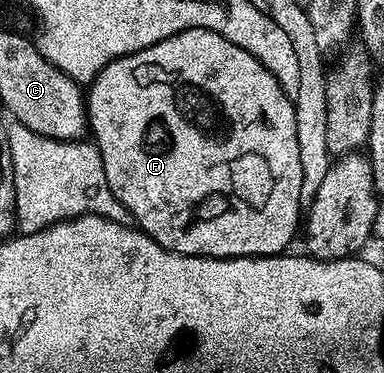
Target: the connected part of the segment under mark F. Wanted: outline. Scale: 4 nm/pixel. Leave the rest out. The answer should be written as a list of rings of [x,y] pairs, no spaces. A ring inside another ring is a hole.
[[[197,28],[196,30],[182,30],[179,34],[169,36],[165,40],[161,40],[157,44],[153,44],[144,50],[138,50],[135,54],[124,54],[122,58],[115,58],[99,73],[94,82],[90,83],[89,89],[85,94],[87,104],[87,121],[89,123],[90,133],[93,135],[93,141],[101,152],[101,160],[105,168],[105,180],[109,180],[109,188],[113,192],[113,196],[117,196],[117,200],[122,206],[131,213],[134,225],[138,229],[145,231],[157,244],[161,244],[161,248],[172,250],[178,254],[188,254],[194,258],[261,258],[264,254],[282,254],[288,249],[287,246],[295,238],[295,229],[301,226],[301,156],[297,152],[297,120],[295,119],[295,103],[292,95],[283,91],[283,85],[275,79],[273,72],[269,72],[269,68],[265,68],[265,64],[261,64],[261,60],[257,60],[249,52],[245,52],[245,48],[241,48],[237,44],[233,44],[229,40],[225,40],[225,36],[217,36],[217,32],[206,30],[205,28]]]

